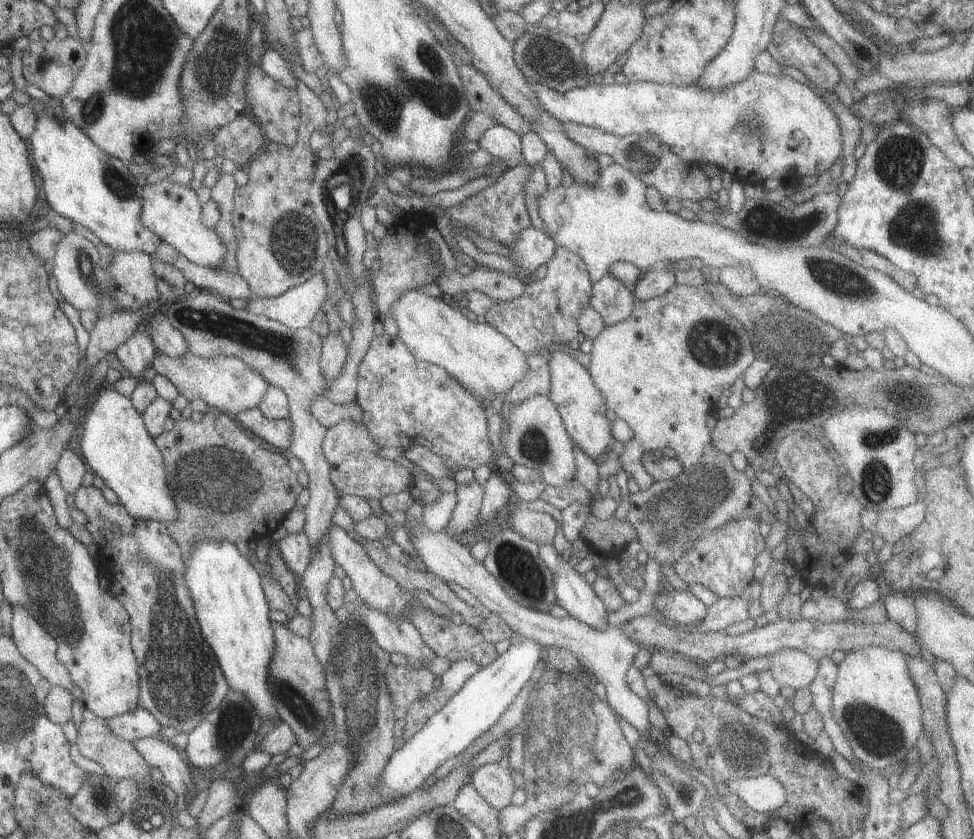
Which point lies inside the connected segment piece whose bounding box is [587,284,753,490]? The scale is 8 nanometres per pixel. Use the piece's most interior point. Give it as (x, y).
(643, 366)

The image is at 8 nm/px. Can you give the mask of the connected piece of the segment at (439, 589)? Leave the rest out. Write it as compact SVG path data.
M335 510L333 512L333 516L331 516L331 526L337 526L337 528L341 528L341 530L345 530L345 532L349 532L357 542L361 542L361 546L365 548L365 554L375 562L375 566L385 574L385 576L389 576L389 578L393 578L395 582L397 582L397 586L403 590L403 592L413 592L413 590L425 590L425 592L429 592L435 600L439 600L445 608L449 608L449 612L453 614L453 612L457 612L461 618L463 618L463 624L469 624L471 628L477 628L481 622L483 622L483 618L485 618L485 614L481 612L481 608L479 606L469 606L469 604L465 604L463 600L459 600L457 596L455 596L455 592L453 590L449 590L449 586L441 580L441 578L437 578L435 574L429 574L429 572L417 572L415 568L407 568L407 566L403 566L403 564L399 564L397 560L393 560L393 558L389 558L387 554L385 554L385 548L381 546L381 542L365 542L365 540L359 540L357 538L357 534L353 532L353 520L343 512L343 510Z

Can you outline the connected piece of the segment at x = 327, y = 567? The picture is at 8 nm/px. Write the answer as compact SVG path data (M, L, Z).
M323 542L323 546L319 546L319 550L313 554L309 566L305 568L305 572L303 572L301 578L299 578L299 584L301 584L301 586L305 588L305 592L307 592L307 602L309 602L309 606L311 606L311 620L313 620L313 628L311 628L307 640L309 640L309 646L311 646L311 650L313 650L315 662L323 668L323 672L327 670L327 662L329 662L329 658L331 658L331 644L333 644L333 638L343 630L343 624L337 622L335 612L329 610L327 600L325 600L325 586L327 586L327 582L333 578L333 568L335 568L335 564L333 564L333 560L331 560L329 548L327 548L327 544Z

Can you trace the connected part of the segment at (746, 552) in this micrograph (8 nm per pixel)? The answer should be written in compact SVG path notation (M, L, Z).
M739 518L727 522L711 532L705 532L693 546L673 564L675 574L685 584L701 584L707 586L717 600L719 598L737 598L743 588L755 578L755 558L765 550L765 538L759 532L759 522L753 518Z

